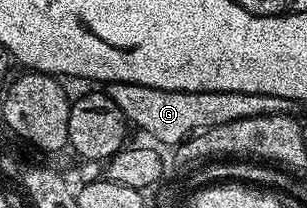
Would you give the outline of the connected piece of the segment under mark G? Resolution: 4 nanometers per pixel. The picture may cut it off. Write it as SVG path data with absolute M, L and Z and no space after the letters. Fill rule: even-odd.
M114 81L108 86L109 98L123 111L126 122L142 129L149 137L176 147L186 137L202 129L217 127L235 119L249 119L255 115L289 113L291 102L275 95L255 95L239 91L211 91L210 93L184 93L183 91L163 91L156 85L143 85L140 81Z

